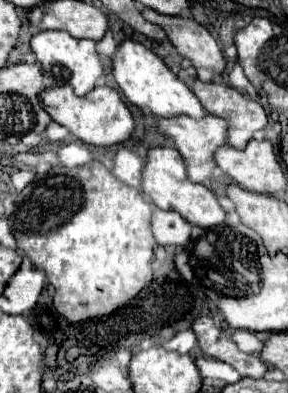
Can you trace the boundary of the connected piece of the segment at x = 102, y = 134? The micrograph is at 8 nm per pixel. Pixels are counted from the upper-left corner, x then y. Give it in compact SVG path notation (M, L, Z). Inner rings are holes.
M51 87L41 93L41 103L45 111L57 121L59 125L67 127L75 137L79 137L83 143L91 145L117 145L131 137L135 131L135 121L123 99L113 87L95 87L91 93L79 97L73 93L71 87Z

